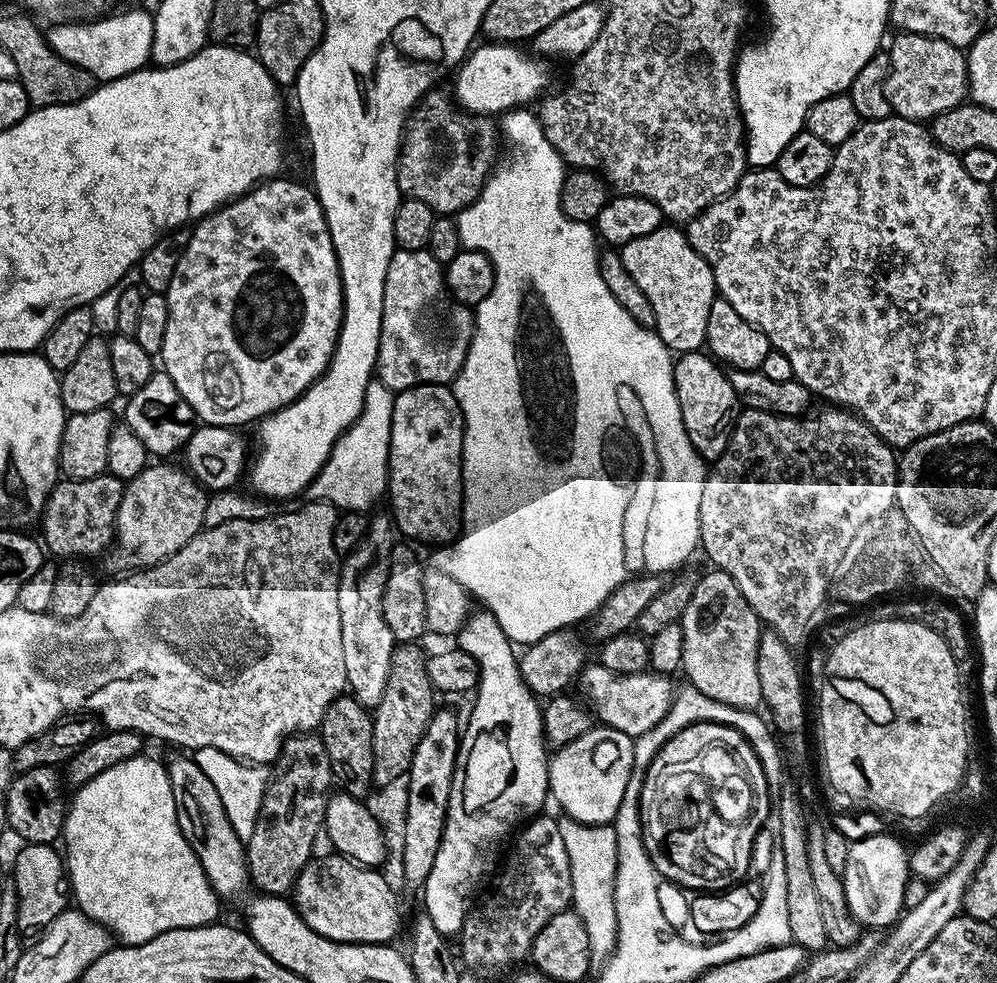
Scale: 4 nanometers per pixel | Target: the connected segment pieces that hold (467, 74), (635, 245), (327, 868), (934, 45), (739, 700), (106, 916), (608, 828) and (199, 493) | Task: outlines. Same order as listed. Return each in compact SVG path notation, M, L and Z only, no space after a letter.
M484 42L481 45L481 48L476 46L469 51L455 73L454 99L464 111L474 112L478 116L503 114L531 105L528 103L532 99L535 101L545 91L543 88L548 84L548 68L543 59L537 58L531 51L523 52L523 47L515 44Z
M661 226L650 230L634 242L626 242L619 249L623 275L633 280L635 291L650 298L654 306L656 327L660 341L673 354L698 352L705 347L706 322L710 322L710 306L718 299L714 274L688 241L688 233L680 226Z
M339 854L331 855L321 864L309 862L300 871L294 889L294 905L297 912L305 920L306 925L322 938L332 939L338 943L391 945L400 932L400 904L396 901L396 892L392 889L391 882L383 876L383 871L355 864L353 860L345 860Z
M900 32L886 48L886 98L895 115L930 122L938 114L965 103L968 96L968 62L965 53L937 36Z
M697 582L694 586L694 594L678 621L682 630L680 668L699 695L731 708L756 710L764 698L762 682L758 682L762 625L750 602L742 598L742 590L731 582L723 583Z
M147 754L118 762L75 789L62 837L70 896L75 907L107 928L121 945L145 944L166 930L197 928L217 919L221 901L176 821L168 769Z
M571 818L560 820L562 843L570 858L572 879L572 904L590 934L592 959L604 962L617 951L620 939L618 914L616 913L616 871L618 870L618 846L616 829L612 824L583 824Z
M172 462L149 463L148 467L143 468L135 478L125 483L122 502L118 506L116 515L114 543L106 556L109 570L116 572L112 574L129 574L168 560L205 527L204 519L209 493L201 488L200 483L183 467L175 468L174 465L168 463Z

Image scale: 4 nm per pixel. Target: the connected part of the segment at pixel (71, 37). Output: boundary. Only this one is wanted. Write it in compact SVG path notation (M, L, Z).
M132 8L129 12L105 14L91 22L56 22L47 29L48 45L66 62L82 66L97 82L117 80L139 72L152 58L154 22L151 11Z

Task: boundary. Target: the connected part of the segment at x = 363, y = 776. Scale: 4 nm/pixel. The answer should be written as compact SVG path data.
M341 694L326 710L318 729L321 742L326 746L326 754L330 754L330 766L332 767L332 779L338 782L343 791L357 798L367 797L368 791L373 791L372 775L374 774L374 746L372 745L372 718L373 713L363 708L351 694Z

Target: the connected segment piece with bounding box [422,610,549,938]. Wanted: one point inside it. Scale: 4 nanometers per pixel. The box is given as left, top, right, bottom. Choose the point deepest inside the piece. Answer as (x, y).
(500, 780)

